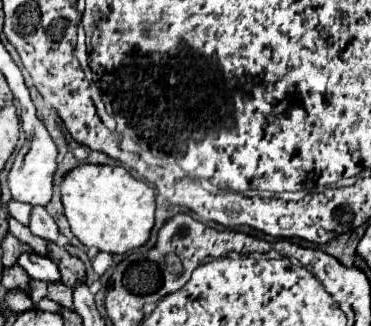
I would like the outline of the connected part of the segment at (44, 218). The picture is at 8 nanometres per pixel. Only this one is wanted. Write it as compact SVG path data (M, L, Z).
M34 206L34 208L32 208L28 228L30 228L36 236L40 236L40 238L44 238L44 240L56 242L56 238L58 238L58 226L56 226L56 222L52 220L52 216L46 212L44 206Z

